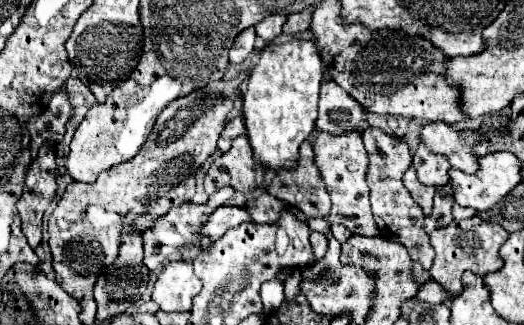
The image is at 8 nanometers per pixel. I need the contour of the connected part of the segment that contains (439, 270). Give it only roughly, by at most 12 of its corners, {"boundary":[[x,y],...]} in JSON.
{"boundary":[[480,216],[430,234],[430,276],[456,298],[462,272],[502,268],[500,224]]}

